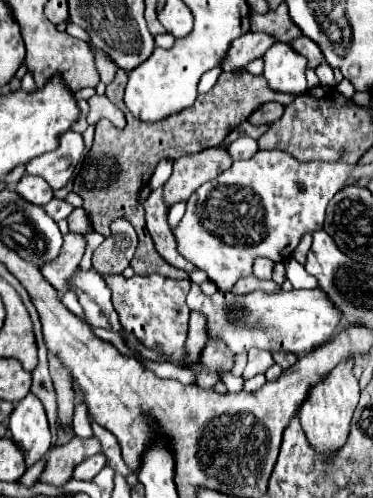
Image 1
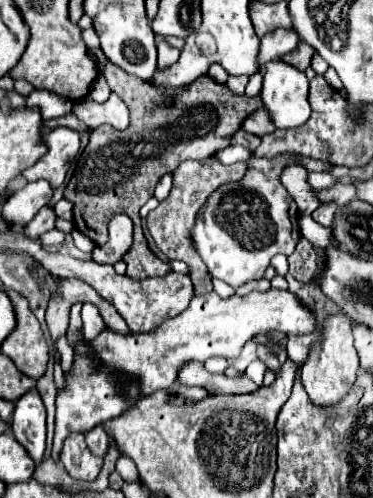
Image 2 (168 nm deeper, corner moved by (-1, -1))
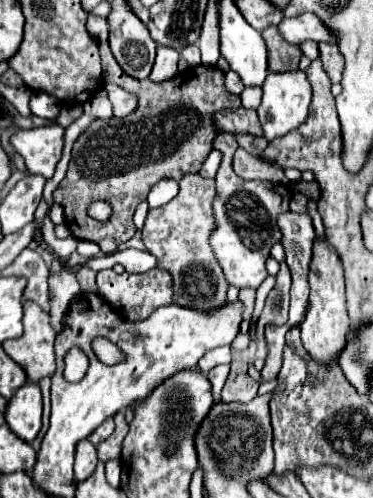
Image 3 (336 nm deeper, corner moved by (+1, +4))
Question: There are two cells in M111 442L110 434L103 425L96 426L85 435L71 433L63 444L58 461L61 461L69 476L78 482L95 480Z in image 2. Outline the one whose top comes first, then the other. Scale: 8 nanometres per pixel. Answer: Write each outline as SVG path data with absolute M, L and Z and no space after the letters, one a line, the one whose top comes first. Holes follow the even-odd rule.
M103 425L96 426L93 430L86 432L85 440L89 450L100 457L105 456L112 442L110 434L103 428Z
M71 433L63 444L58 461L67 470L71 478L82 481L92 481L97 478L102 468L104 457L96 456L87 446L85 435Z

